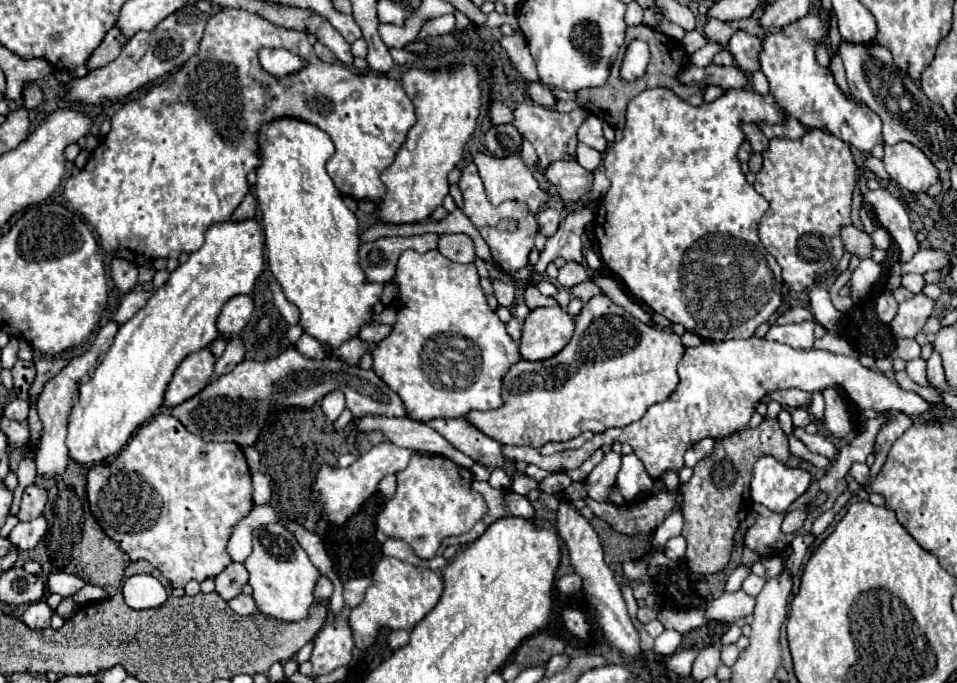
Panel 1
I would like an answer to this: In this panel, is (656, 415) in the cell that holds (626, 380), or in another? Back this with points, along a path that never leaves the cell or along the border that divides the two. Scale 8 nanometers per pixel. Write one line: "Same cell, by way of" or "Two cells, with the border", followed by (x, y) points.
Two cells, with the border (628, 425), (640, 421), (652, 405), (656, 405), (657, 402), (667, 401), (668, 397), (674, 393)

